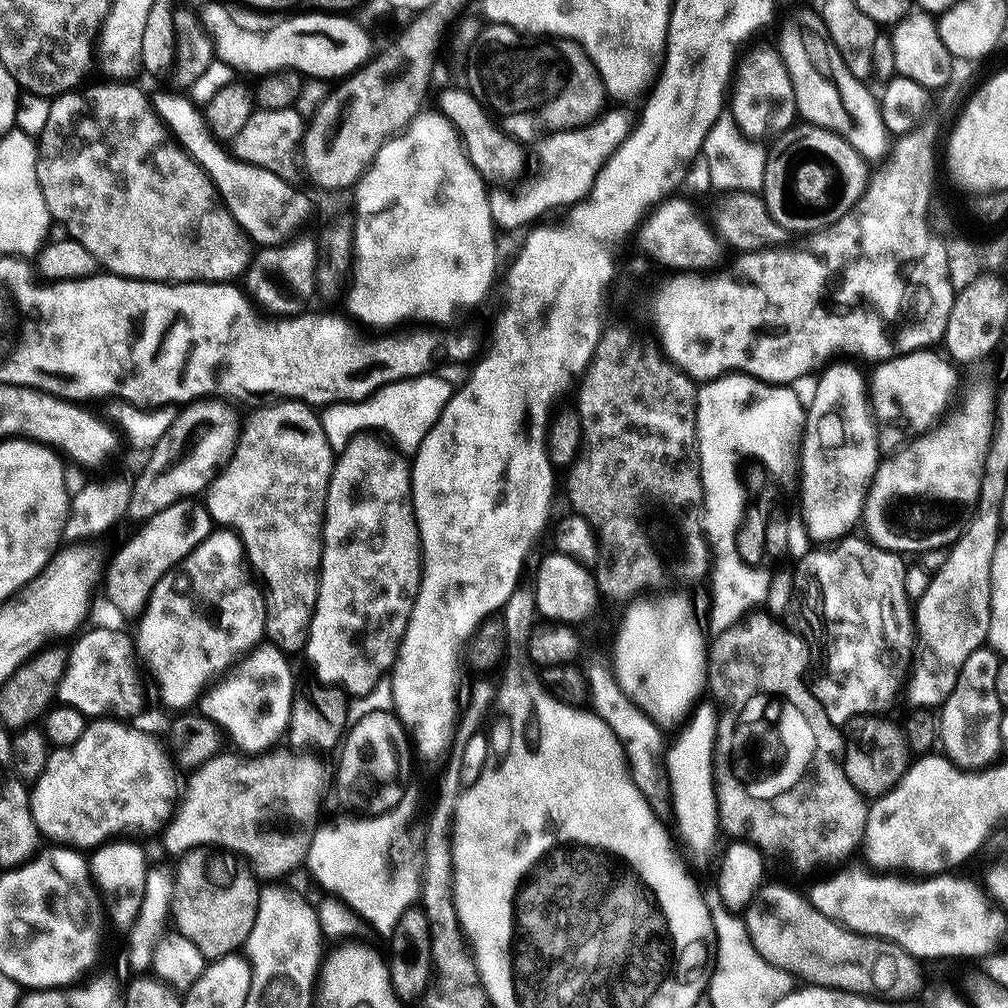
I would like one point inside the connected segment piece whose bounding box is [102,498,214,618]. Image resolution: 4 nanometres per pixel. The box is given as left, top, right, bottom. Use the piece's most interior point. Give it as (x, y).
(163, 541)

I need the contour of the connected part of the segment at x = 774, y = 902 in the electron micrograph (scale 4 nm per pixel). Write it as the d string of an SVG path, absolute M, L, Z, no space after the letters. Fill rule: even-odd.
M767 883L763 885L761 889L756 893L755 899L752 903L748 905L744 912L744 921L747 926L748 933L750 934L751 942L755 949L758 950L760 957L762 959L770 962L771 965L778 969L782 969L784 972L789 972L797 979L802 978L801 981L808 983L809 985L822 986L830 989L837 989L838 991L848 991L852 994L861 995L871 995L874 992L873 986L873 974L874 965L877 963L877 959L881 955L884 955L886 950L894 950L897 946L896 944L890 942L889 940L880 939L874 935L864 935L858 931L852 931L849 928L842 927L841 924L834 922L832 919L828 918L815 906L813 906L811 900L809 900L803 893L798 894L796 891L782 885L782 884L771 884Z

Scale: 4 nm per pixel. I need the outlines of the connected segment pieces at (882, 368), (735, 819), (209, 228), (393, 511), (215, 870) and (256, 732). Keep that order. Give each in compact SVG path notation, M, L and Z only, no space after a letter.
M936 350L906 352L892 357L891 360L879 361L873 367L876 369L873 370L872 376L870 372L871 403L892 404L893 414L900 416L906 431L912 432L908 434L927 432L933 427L937 417L945 411L944 380L950 379L952 372L948 369L949 361L941 356L936 353Z
M756 610L745 615L739 623L730 626L722 633L714 636L708 649L708 684L710 692L717 696L718 719L716 722L716 750L712 754L712 777L716 779L716 815L719 827L728 838L746 840L760 849L765 857L781 860L792 872L816 872L819 868L828 868L831 864L840 866L852 851L861 847L868 821L869 801L846 778L844 769L844 746L846 736L837 725L826 718L826 710L814 698L809 681L804 681L804 671L810 668L810 648L803 635L791 632L775 615L764 610Z
M104 82L93 88L81 87L79 90L64 92L55 97L49 106L46 124L38 135L36 150L36 173L38 186L42 190L42 198L46 198L48 213L52 215L57 225L65 228L67 235L73 240L82 242L86 250L96 259L97 265L105 273L114 276L129 276L132 280L155 280L157 282L207 282L223 284L243 277L248 270L248 264L254 255L253 245L248 235L240 228L239 222L230 214L230 210L220 199L219 192L212 184L211 178L200 167L198 161L192 159L168 130L167 124L160 119L152 106L149 93L144 93L136 82Z
M357 434L345 448L339 449L324 507L316 613L312 615L308 643L302 652L308 655L319 683L342 688L352 698L374 691L376 683L389 675L420 589L420 531L412 509L411 494L409 461L387 439L376 434Z
M204 846L183 853L177 860L170 897L170 920L176 923L175 931L190 938L209 961L239 953L250 930L254 930L261 889L256 873L243 859Z
M261 642L201 695L199 711L219 725L229 737L232 735L241 753L267 751L287 733L294 691L288 660L289 657L271 642Z

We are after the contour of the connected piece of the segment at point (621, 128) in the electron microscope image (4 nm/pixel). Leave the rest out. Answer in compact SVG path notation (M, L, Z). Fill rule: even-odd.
M612 107L597 116L591 124L584 124L580 128L571 128L565 132L547 133L535 145L536 152L540 155L540 173L537 174L536 180L529 182L528 189L520 188L512 193L489 191L490 214L492 223L497 229L524 227L527 229L536 222L531 220L536 220L539 216L554 211L555 208L567 209L592 191L596 175L602 170L602 166L608 163L608 159L624 146L634 127L633 113L631 116L630 113L620 109L623 107Z

